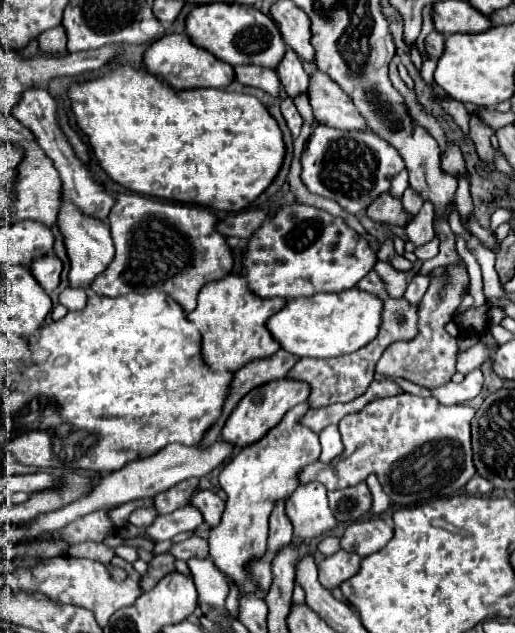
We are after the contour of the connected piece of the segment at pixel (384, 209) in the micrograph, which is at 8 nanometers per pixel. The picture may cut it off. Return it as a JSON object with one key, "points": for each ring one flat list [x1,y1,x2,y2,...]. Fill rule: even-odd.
{"points":[[389,190,383,192,381,196,377,196,367,208,365,214,373,220,373,222,381,222,393,228,403,228,407,226,415,216,407,214,403,208,401,198,395,198]]}

